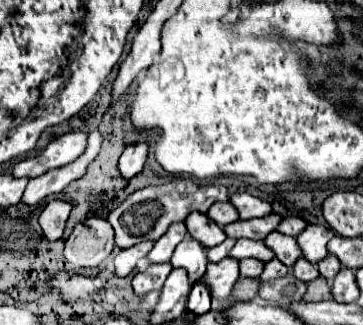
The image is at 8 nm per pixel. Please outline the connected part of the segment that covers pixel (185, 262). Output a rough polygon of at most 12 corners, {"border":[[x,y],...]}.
{"border":[[191,235],[177,245],[171,265],[187,269],[191,283],[207,269],[207,247]]}

